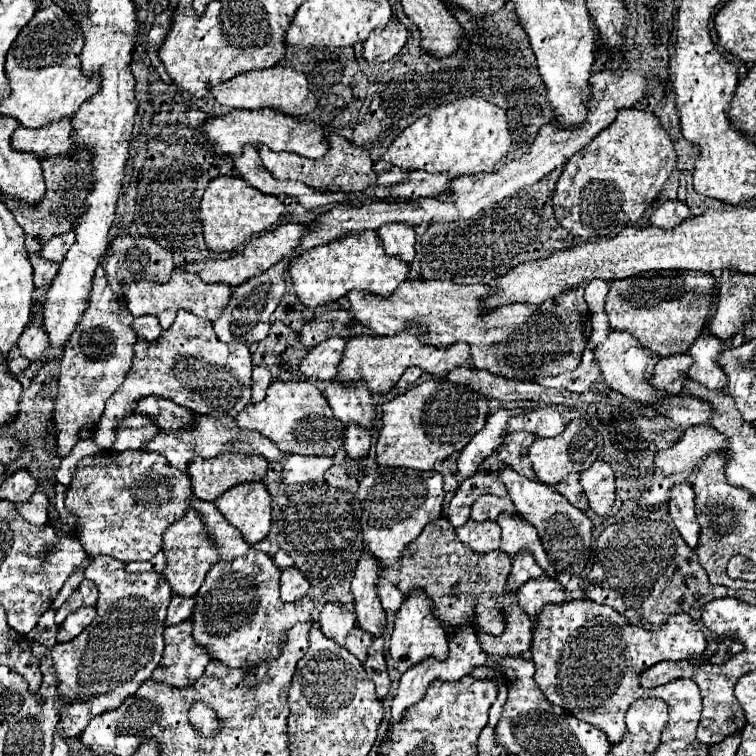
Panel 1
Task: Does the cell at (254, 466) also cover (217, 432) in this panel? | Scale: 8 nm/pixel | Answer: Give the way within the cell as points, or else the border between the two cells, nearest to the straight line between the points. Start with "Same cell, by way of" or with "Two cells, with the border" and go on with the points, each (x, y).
Two cells, with the border (187, 472), (188, 465), (194, 459), (213, 459), (224, 453), (241, 453), (242, 455), (249, 456), (259, 455), (264, 457), (269, 464)

